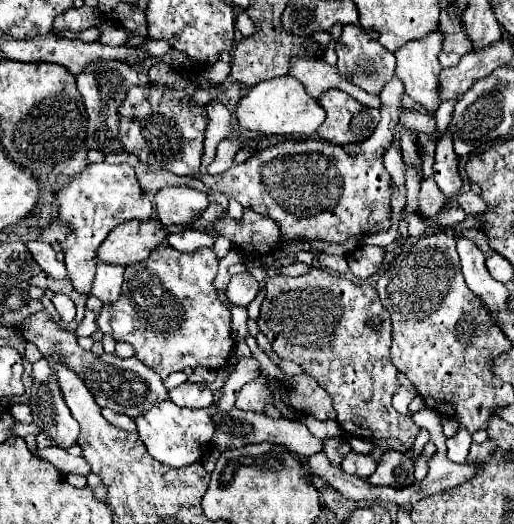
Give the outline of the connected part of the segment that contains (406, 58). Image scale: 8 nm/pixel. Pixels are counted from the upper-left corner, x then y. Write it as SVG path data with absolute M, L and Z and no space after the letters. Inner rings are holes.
M430 33L422 39L410 41L404 49L396 51L396 59L398 59L398 67L396 67L396 75L402 79L404 83L404 93L410 95L414 99L414 103L418 103L424 111L428 111L430 117L434 117L436 109L440 107L442 99L438 93L438 75L442 71L442 65L438 63L438 53L442 49L442 33Z

